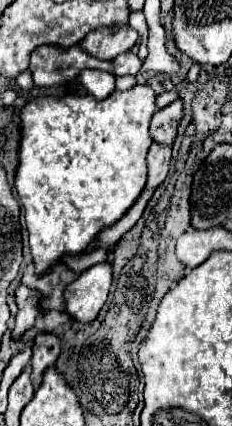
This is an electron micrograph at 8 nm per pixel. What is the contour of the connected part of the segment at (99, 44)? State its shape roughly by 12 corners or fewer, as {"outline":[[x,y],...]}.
{"outline":[[126,27],[90,31],[80,47],[98,59],[112,59],[138,41]]}

